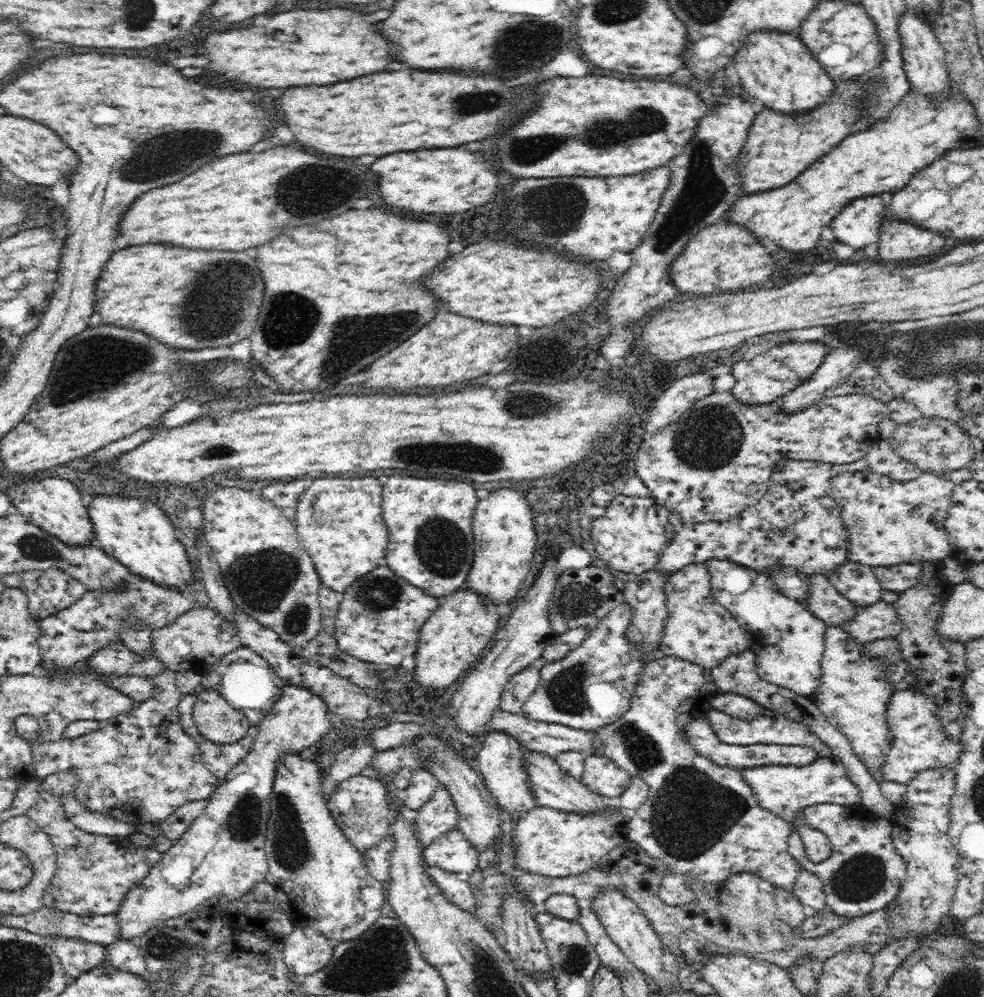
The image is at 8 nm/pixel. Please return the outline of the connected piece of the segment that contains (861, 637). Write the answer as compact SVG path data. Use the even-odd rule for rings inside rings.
M880 599L868 606L858 607L856 614L841 627L856 641L868 644L900 636L903 620L898 616L894 603Z

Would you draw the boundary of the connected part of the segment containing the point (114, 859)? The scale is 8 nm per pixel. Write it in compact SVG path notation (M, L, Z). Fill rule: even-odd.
M50 776L46 782L40 780L41 789L39 796L32 808L27 811L27 815L48 834L54 848L57 852L57 868L51 883L44 892L42 901L44 904L51 908L52 912L64 911L73 912L78 915L106 915L117 914L121 904L124 902L127 892L131 890L135 884L142 882L144 876L148 871L160 862L163 854L158 852L153 847L140 847L130 844L127 837L121 839L110 835L90 834L78 828L72 821L65 815L64 805L60 801L58 794L50 794L52 792L52 784L58 782L56 776Z

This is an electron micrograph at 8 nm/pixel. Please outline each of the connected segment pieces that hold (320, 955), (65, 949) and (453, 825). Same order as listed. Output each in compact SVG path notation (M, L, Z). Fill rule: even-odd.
M312 926L295 927L282 941L283 949L279 956L289 970L294 972L299 978L302 976L303 979L312 973L318 972L331 961L334 942L326 938L324 933L312 929Z
M54 936L49 942L65 973L73 977L99 966L106 958L106 944L94 944L79 938L63 936Z
M442 785L418 810L414 826L425 849L444 832L458 828L459 814L452 795Z

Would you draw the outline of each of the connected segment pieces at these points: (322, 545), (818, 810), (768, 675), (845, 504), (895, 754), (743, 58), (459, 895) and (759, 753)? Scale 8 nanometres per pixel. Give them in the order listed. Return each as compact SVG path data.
M333 476L316 478L312 482L312 486L300 494L297 502L296 532L298 532L300 544L312 556L312 562L316 566L316 572L320 576L322 586L343 593L358 578L368 574L370 570L378 568L380 560L384 558L386 544L388 544L388 530L386 530L384 520L382 520L380 500L382 500L382 486L372 476L364 476L364 478L334 478Z
M820 803L806 807L801 814L801 820L812 828L818 828L822 831L830 839L832 845L830 857L818 862L818 864L812 862L807 857L800 833L796 831L795 824L790 821L793 831L788 837L789 853L798 860L803 869L813 872L822 881L822 888L826 895L825 901L829 912L851 919L887 908L894 903L906 878L907 864L893 843L891 832L893 831L894 824L888 818L878 815L870 809L863 808L862 805L858 807L856 804Z
M708 559L705 562L710 575L710 591L716 603L732 613L742 632L747 636L747 648L756 655L756 671L763 680L790 690L805 697L812 697L821 684L821 660L825 652L825 630L823 620L816 618L804 602L786 596L776 590L773 580L766 572L757 571L728 560Z
M874 471L839 472L828 488L842 507L848 533L848 561L868 566L937 561L951 554L944 524L951 505L954 482L950 474L923 473L912 480L897 481Z
M912 688L894 690L885 716L892 742L882 764L882 780L907 786L920 772L929 768L953 769L962 752L962 743L946 736L938 712L935 696L924 695Z
M752 32L752 36L748 36L748 40L736 52L734 60L744 90L752 98L758 98L772 110L784 114L810 112L820 104L828 104L834 92L834 82L818 64L818 60L808 52L798 34Z
M427 866L426 869L432 880L443 890L448 900L465 911L473 912L476 897L473 893L474 889L467 881L460 880L457 873L440 867Z
M706 714L705 716L698 717L696 720L692 720L690 723L686 723L684 732L687 741L696 749L696 752L704 758L709 758L718 766L738 768L740 770L772 764L806 766L807 764L812 764L812 762L818 758L816 750L809 746L781 744L726 744L716 737L716 733L712 730L712 725L709 724Z

